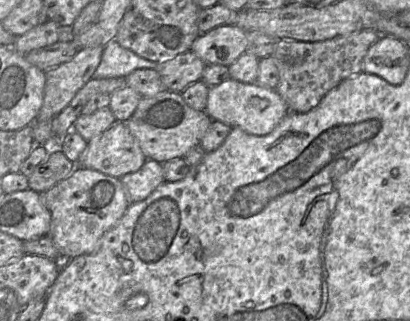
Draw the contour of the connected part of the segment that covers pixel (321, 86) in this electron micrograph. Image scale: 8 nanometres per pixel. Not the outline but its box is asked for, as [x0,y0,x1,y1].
[270,29,382,113]

